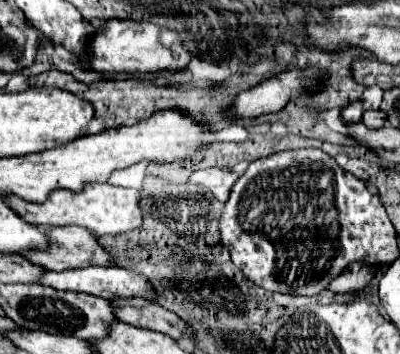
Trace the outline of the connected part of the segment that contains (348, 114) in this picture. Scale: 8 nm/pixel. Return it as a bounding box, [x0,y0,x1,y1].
[341,101,363,125]

